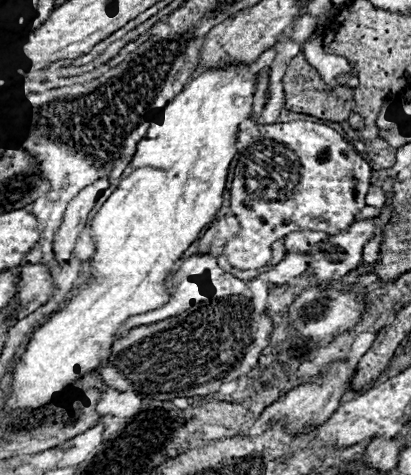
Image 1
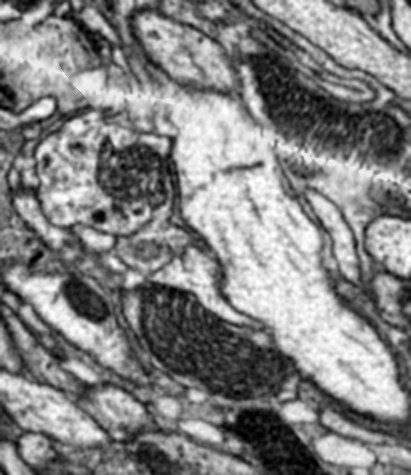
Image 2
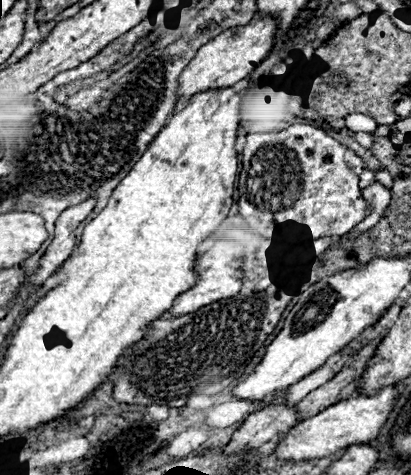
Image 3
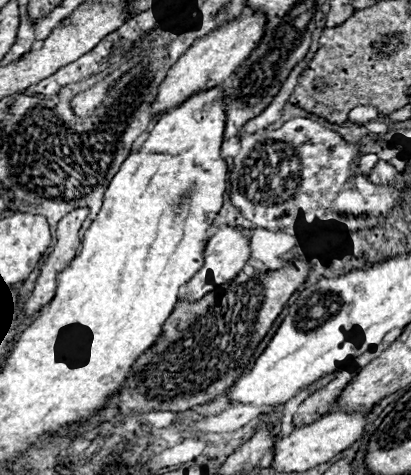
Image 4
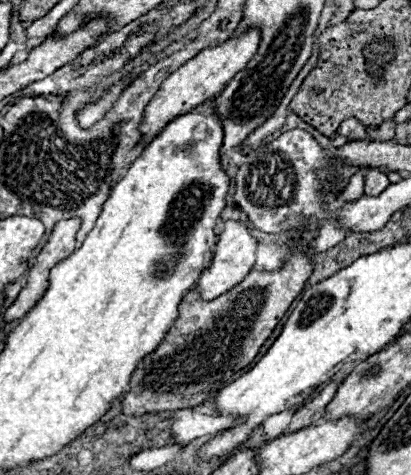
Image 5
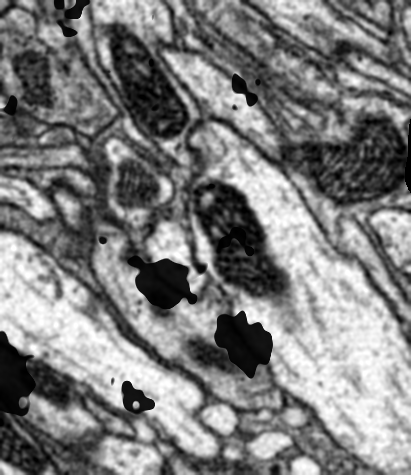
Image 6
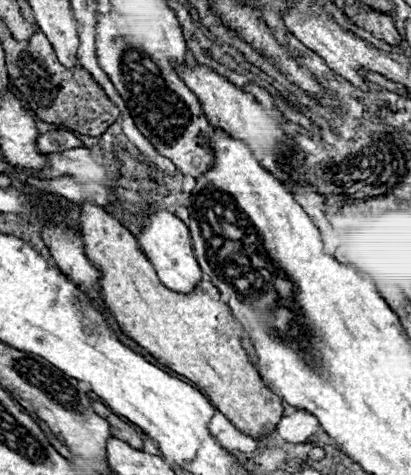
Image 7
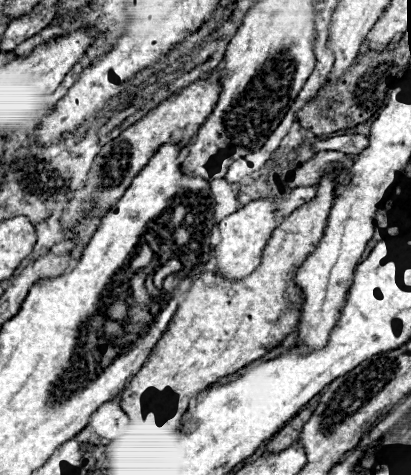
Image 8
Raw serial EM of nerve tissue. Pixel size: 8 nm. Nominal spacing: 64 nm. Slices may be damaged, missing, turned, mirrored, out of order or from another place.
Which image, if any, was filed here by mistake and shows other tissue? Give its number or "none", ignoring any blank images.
none

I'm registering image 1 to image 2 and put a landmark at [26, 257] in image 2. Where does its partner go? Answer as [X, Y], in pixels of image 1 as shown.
[377, 266]

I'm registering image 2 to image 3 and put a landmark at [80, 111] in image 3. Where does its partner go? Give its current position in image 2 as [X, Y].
[344, 115]

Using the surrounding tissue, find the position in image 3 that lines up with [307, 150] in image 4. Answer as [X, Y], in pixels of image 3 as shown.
[305, 158]

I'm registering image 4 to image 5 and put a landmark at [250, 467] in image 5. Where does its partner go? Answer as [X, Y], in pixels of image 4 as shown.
[256, 464]

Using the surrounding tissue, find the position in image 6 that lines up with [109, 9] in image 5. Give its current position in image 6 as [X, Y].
[291, 7]

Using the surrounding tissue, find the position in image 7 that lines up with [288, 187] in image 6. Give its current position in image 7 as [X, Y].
[282, 189]

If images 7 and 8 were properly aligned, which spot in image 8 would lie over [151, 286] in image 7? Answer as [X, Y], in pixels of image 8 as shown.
[259, 280]

